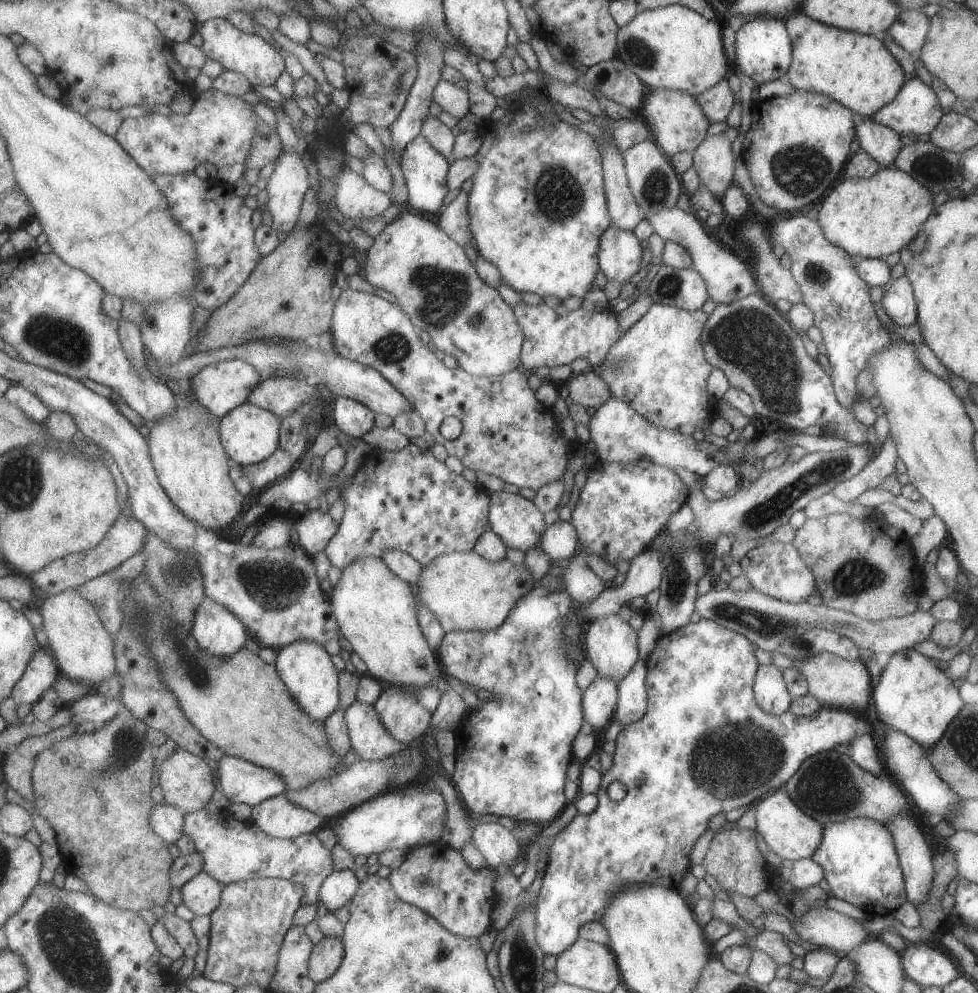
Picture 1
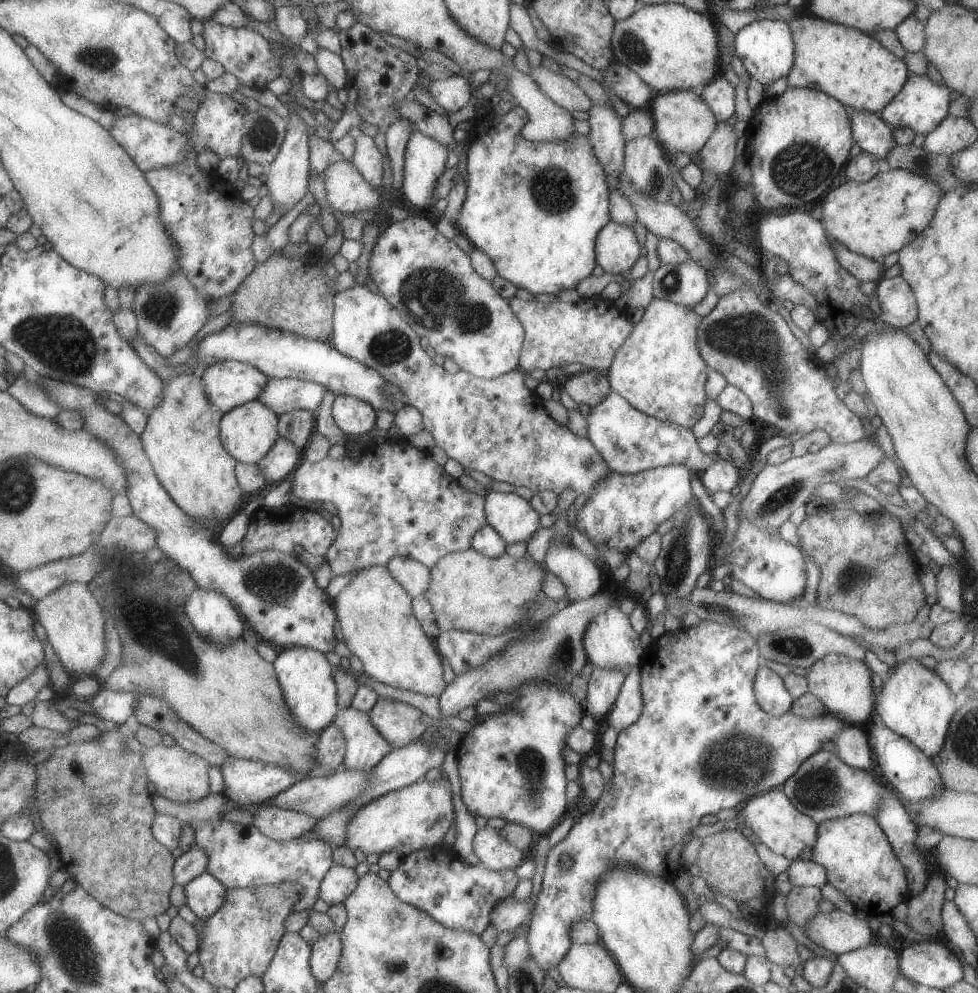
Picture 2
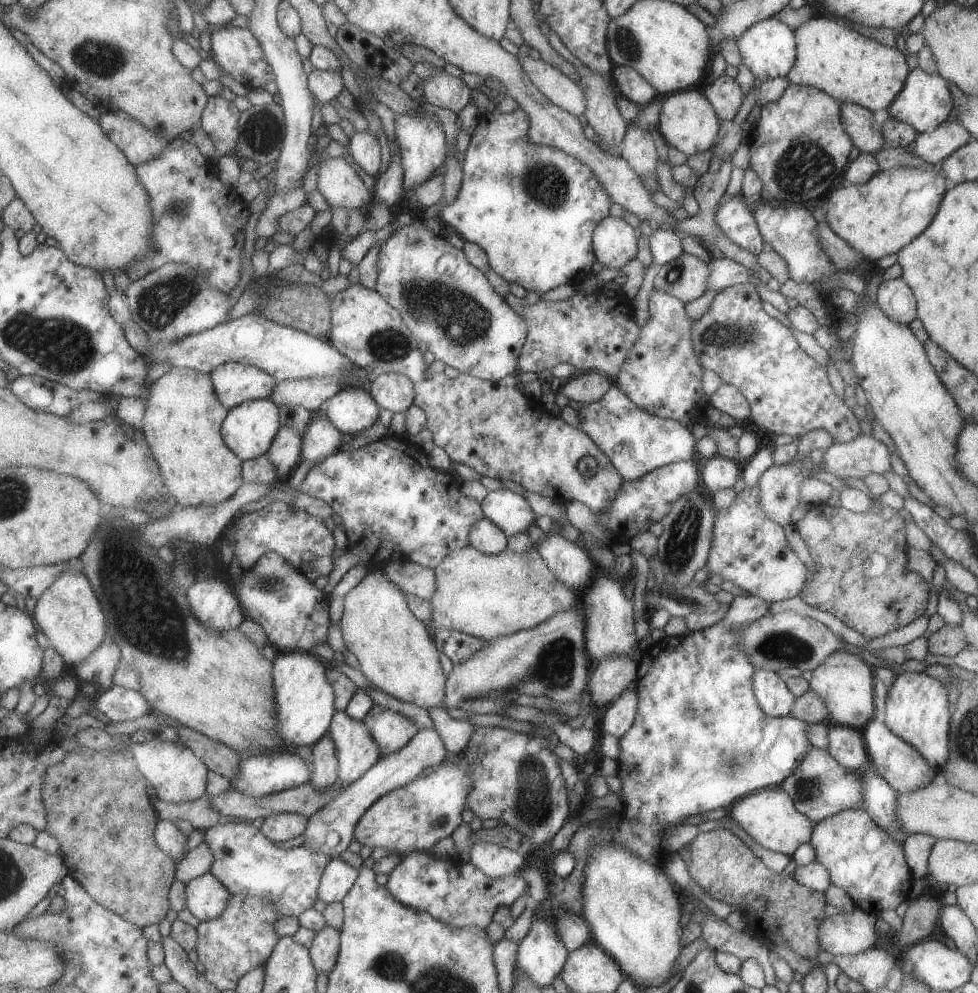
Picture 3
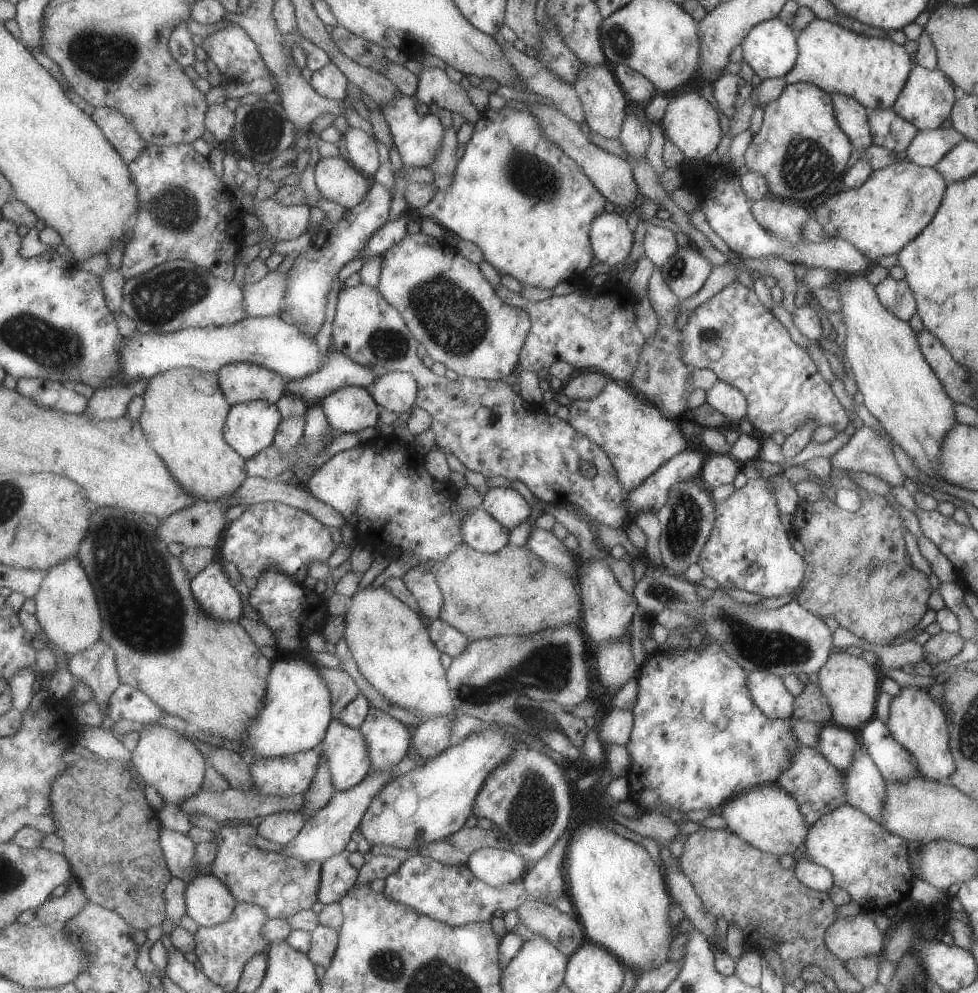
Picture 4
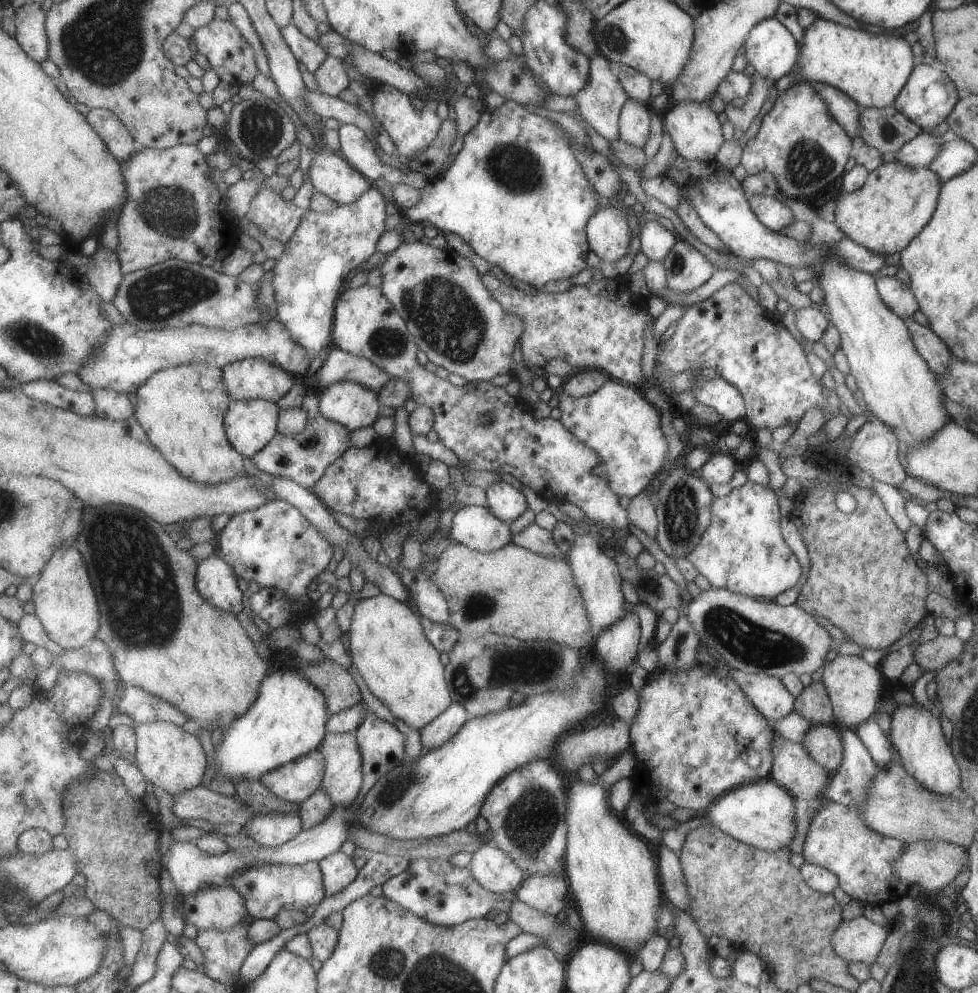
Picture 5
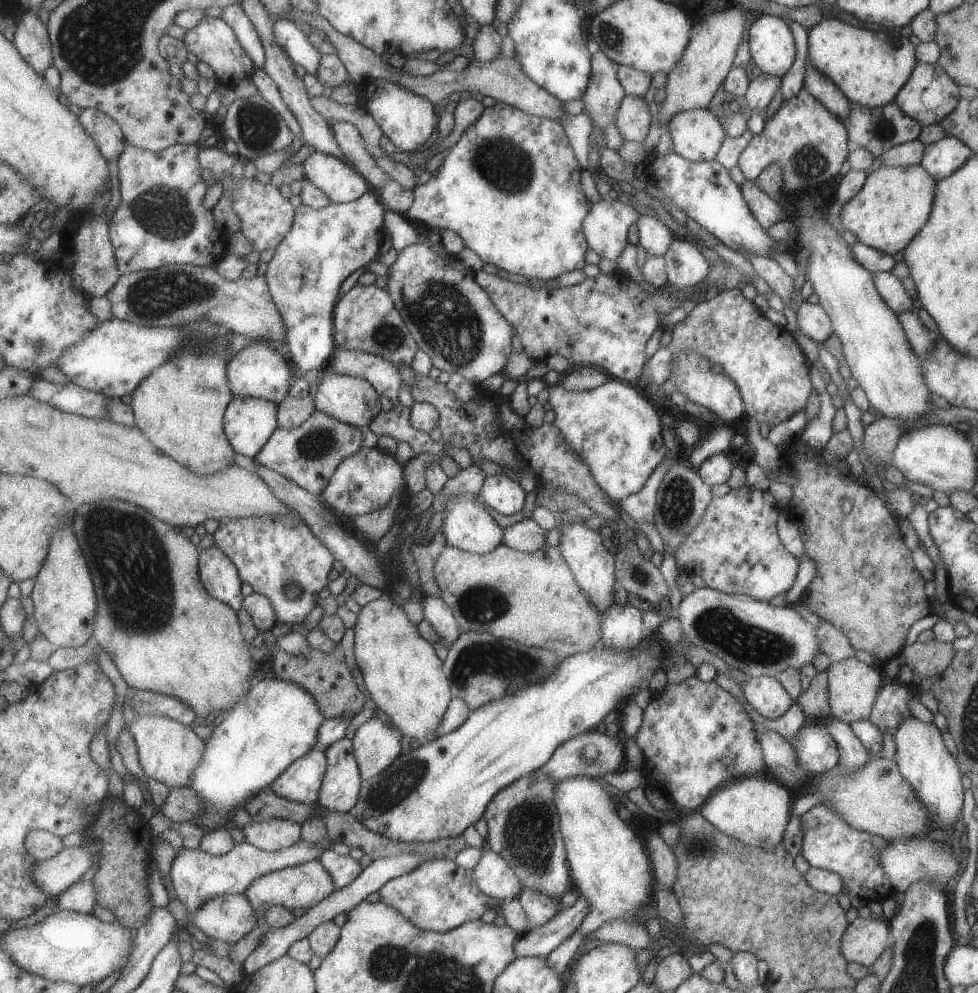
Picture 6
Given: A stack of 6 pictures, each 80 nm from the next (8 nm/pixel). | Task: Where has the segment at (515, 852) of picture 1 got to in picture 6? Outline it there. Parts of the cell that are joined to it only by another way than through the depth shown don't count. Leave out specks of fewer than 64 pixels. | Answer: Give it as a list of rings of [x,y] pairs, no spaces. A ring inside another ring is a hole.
[[[483,845],[481,850],[481,856],[472,868],[472,877],[479,890],[497,899],[498,904],[513,897],[518,898],[523,886],[510,866],[489,847]]]

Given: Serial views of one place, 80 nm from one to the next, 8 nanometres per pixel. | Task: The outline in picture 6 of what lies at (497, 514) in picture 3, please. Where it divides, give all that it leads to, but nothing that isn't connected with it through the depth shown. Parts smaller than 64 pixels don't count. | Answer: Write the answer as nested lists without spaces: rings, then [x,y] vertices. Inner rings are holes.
[[[505,474],[486,476],[477,494],[486,506],[495,512],[511,516],[523,509],[526,492]]]

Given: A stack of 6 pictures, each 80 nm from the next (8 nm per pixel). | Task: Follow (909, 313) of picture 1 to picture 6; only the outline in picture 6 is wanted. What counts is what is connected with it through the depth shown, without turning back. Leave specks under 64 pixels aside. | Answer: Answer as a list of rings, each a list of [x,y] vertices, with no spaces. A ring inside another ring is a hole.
[[[885,271],[872,273],[874,289],[877,290],[883,302],[898,315],[902,311],[916,310],[913,307],[913,298],[909,296],[903,284],[894,275]]]

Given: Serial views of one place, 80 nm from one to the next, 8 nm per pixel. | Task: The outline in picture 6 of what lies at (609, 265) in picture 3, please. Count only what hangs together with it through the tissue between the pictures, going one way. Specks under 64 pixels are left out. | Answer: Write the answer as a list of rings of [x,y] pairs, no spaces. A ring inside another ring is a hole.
[[[613,196],[590,206],[582,220],[582,233],[588,247],[600,258],[615,261],[627,246],[627,230],[641,216]]]

